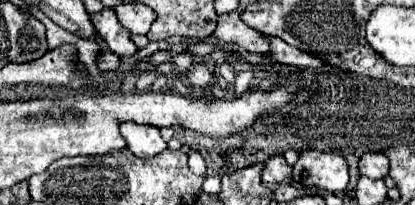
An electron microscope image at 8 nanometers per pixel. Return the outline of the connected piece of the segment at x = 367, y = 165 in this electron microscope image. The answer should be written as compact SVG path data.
M363 154L359 160L359 170L363 176L377 176L383 180L389 176L389 158L385 154Z

